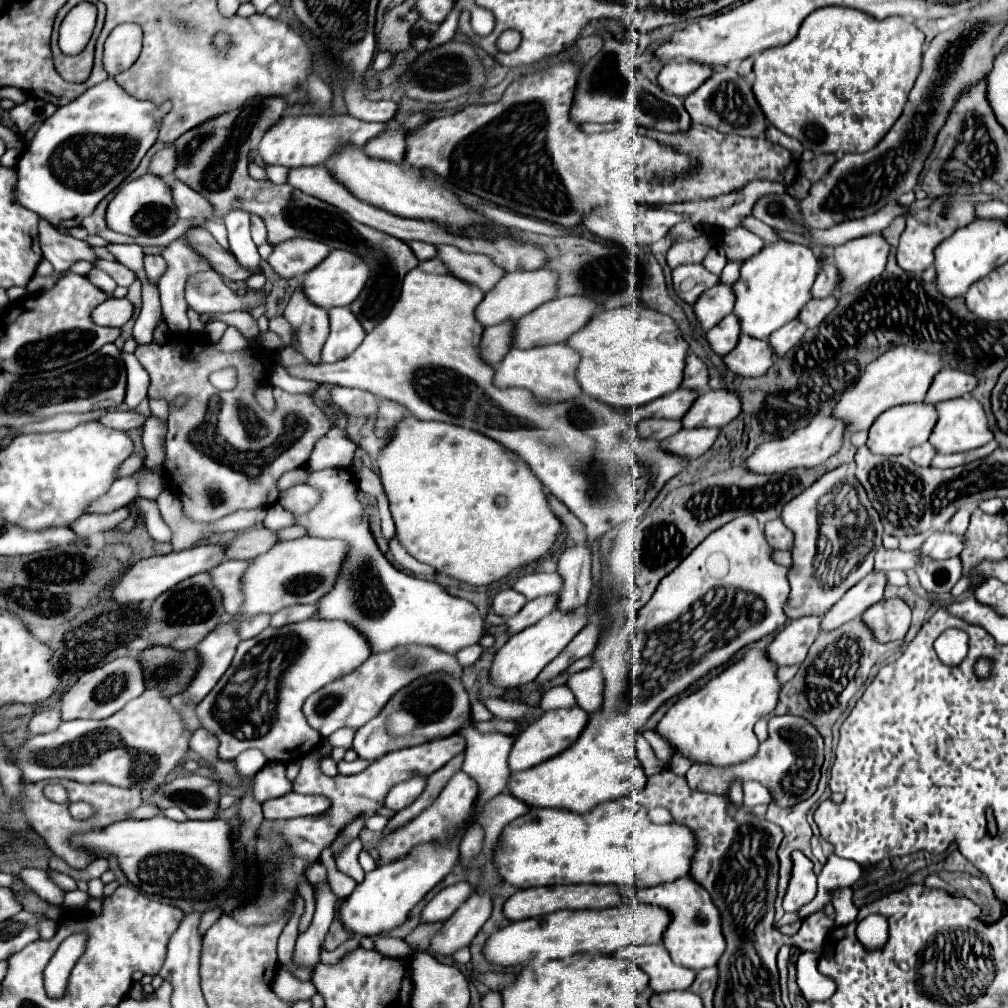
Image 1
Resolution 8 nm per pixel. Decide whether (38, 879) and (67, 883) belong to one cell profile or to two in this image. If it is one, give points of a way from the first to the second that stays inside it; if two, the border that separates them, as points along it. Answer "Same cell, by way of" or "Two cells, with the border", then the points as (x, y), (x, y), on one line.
Two cells, with the border (49, 869), (49, 874), (51, 878), (53, 878), (53, 881), (60, 888), (62, 888), (62, 890), (64, 890), (65, 893)

